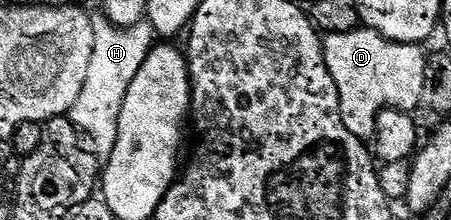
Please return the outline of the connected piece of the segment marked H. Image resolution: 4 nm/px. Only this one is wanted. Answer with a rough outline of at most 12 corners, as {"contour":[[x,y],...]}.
{"contour":[[93,20],[94,55],[70,120],[97,158],[150,55],[147,20]]}

